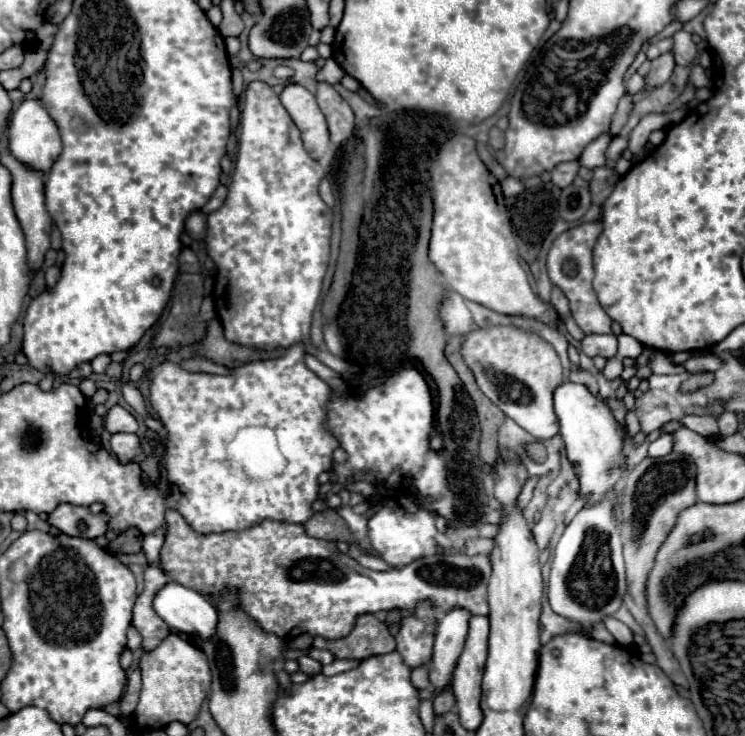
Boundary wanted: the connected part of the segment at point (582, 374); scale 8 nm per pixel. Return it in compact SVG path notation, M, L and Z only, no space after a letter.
M575 369L571 375L569 375L569 379L573 381L573 383L581 383L581 385L585 385L593 395L597 395L599 393L599 387L597 387L597 381L595 381L595 377L589 373L589 371L583 371L583 369Z

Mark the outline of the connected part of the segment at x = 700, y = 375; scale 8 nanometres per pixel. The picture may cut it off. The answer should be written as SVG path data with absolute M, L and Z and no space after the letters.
M697 371L697 373L689 373L689 377L681 383L681 391L683 393L693 393L701 387L707 387L713 383L713 373L711 371Z

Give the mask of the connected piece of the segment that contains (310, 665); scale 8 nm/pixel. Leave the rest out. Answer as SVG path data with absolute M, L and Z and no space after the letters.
M299 657L299 665L301 665L301 671L305 673L305 675L309 675L309 677L313 677L315 673L319 673L321 671L321 663L319 661L315 661L315 659L311 659L311 657Z

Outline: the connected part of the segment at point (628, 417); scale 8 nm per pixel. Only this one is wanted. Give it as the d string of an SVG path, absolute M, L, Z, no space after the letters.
M633 411L625 413L625 433L627 437L635 437L635 433L639 433L639 421Z

